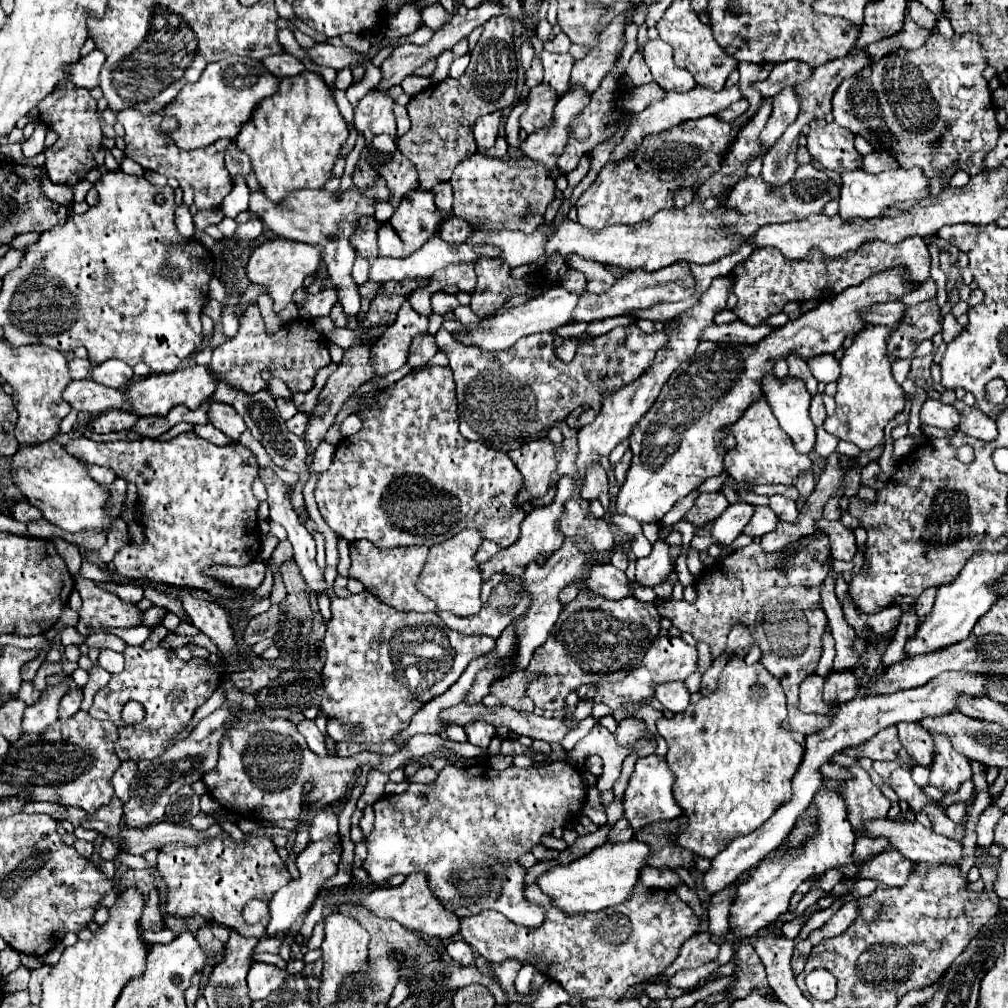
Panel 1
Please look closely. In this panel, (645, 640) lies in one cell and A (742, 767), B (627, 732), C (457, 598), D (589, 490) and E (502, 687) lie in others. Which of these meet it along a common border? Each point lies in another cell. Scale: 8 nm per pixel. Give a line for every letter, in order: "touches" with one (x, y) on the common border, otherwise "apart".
A: apart
B: apart
C: apart
D: apart
E: touches (527, 695)

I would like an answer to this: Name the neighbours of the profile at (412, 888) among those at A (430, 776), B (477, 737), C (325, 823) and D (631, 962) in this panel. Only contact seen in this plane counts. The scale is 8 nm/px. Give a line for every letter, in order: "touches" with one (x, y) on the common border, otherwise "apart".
A: apart
B: apart
C: apart
D: touches (459, 928)

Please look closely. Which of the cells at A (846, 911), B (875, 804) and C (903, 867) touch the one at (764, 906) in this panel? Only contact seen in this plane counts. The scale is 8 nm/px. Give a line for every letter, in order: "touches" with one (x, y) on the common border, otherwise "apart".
A: apart
B: touches (846, 810)
C: touches (857, 871)

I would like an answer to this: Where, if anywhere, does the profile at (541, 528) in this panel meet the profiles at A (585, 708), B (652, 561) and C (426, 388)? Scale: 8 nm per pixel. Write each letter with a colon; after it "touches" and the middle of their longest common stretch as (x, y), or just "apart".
A: apart
B: apart
C: touches (519, 534)

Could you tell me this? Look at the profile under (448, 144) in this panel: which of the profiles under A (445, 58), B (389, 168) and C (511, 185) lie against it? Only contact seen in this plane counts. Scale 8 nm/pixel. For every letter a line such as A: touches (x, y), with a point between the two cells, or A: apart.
A: touches (439, 81)
B: touches (411, 163)
C: touches (460, 162)

